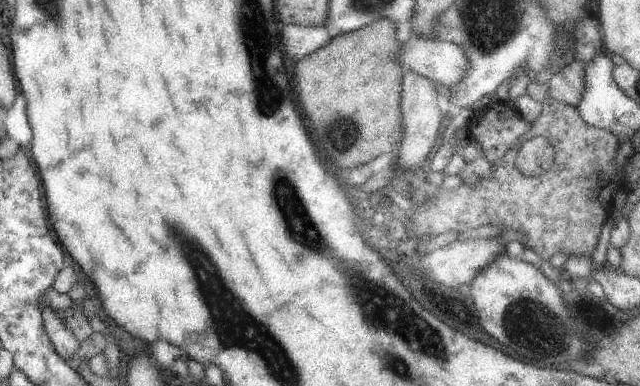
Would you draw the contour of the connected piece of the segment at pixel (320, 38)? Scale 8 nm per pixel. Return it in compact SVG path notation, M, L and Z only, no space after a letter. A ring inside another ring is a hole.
M279 25L281 49L287 57L298 60L327 45L332 33L326 26Z

